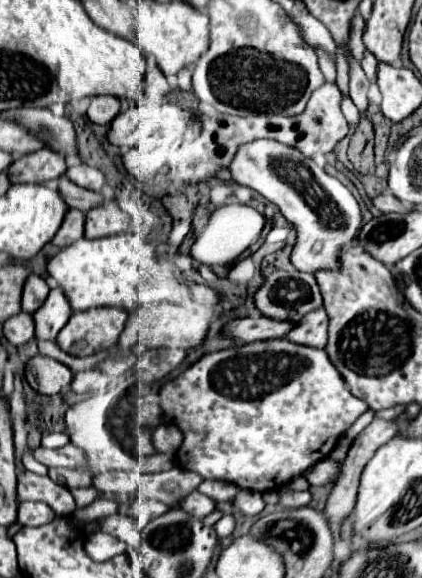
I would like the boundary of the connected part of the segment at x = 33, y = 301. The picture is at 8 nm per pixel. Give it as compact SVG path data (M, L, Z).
M29 274L29 278L25 280L23 296L21 296L21 310L33 314L45 302L47 294L49 294L47 282L37 274Z

